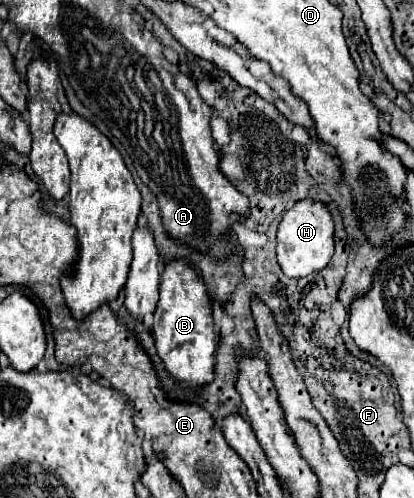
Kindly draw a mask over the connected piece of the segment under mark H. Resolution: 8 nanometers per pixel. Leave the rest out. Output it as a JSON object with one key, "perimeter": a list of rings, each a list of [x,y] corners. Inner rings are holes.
{"perimeter":[[[299,200],[285,212],[277,230],[277,260],[285,276],[303,278],[323,270],[333,256],[333,218],[325,204],[315,200]]]}

